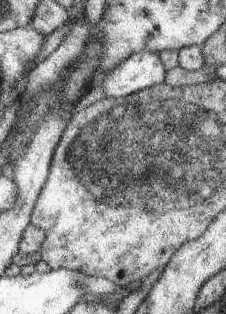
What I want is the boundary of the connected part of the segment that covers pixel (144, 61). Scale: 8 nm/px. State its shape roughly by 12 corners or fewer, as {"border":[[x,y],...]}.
{"border":[[141,51],[110,70],[106,97],[126,97],[163,83],[158,53]]}

